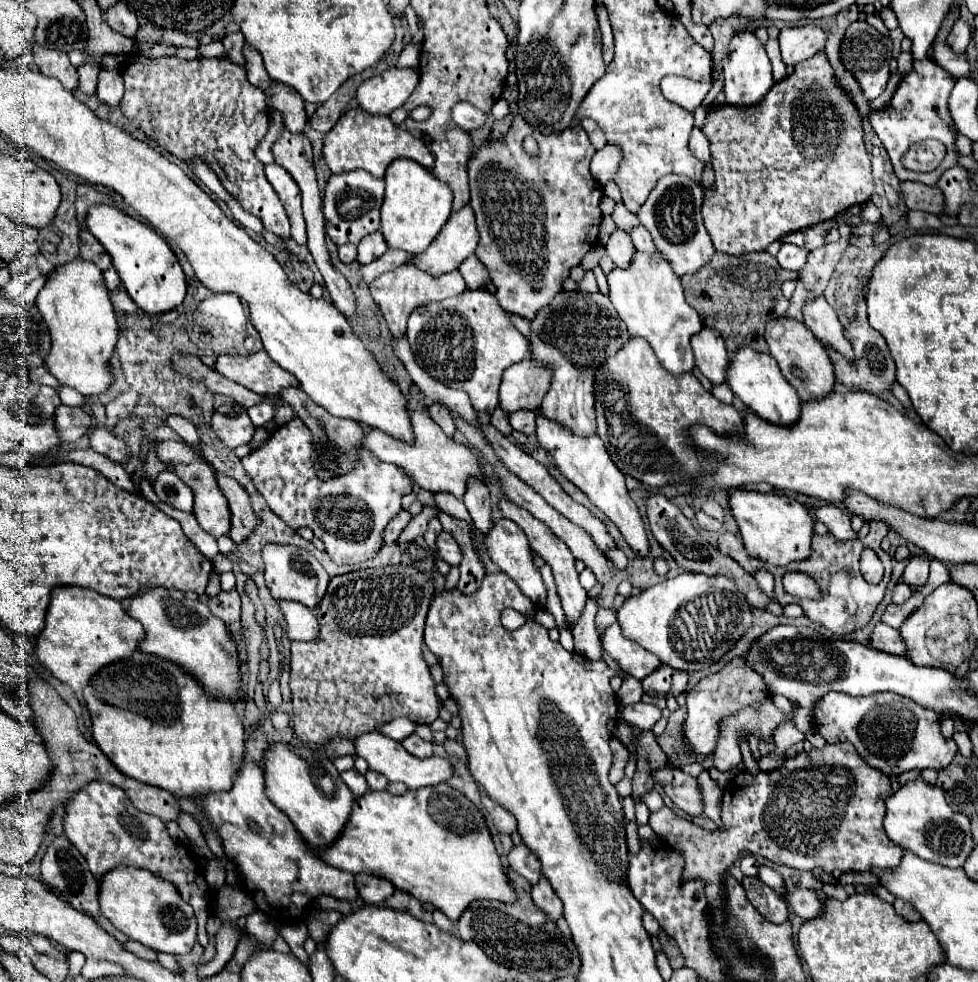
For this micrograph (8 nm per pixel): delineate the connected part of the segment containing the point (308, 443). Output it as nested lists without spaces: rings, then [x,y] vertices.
[[[299,417],[277,427],[269,439],[247,457],[241,459],[243,469],[251,477],[267,505],[291,529],[309,527],[315,537],[325,543],[325,551],[337,565],[359,565],[373,559],[383,545],[383,529],[389,519],[401,511],[401,497],[411,493],[413,481],[403,469],[383,463],[371,451],[361,451],[355,469],[349,473],[321,481],[311,463],[315,439]]]

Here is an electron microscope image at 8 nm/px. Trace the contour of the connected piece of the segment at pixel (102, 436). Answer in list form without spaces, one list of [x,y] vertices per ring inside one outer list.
[[[93,401],[93,417],[95,417],[95,425],[89,431],[89,441],[91,441],[91,449],[109,457],[113,463],[125,465],[131,451],[129,445],[123,437],[119,437],[115,433],[113,427],[107,427],[105,423],[105,407],[97,401]]]

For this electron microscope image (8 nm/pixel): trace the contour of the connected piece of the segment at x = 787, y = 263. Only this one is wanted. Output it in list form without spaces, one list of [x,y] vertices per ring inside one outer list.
[[[783,243],[781,251],[777,253],[777,261],[783,269],[791,269],[791,271],[799,271],[805,263],[807,263],[807,255],[809,251],[805,247],[797,247],[791,243]]]

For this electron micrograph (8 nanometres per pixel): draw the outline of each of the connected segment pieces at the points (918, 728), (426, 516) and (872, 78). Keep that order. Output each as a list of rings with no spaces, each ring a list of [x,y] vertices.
[[[827,693],[815,705],[815,731],[827,743],[851,743],[871,767],[887,777],[911,769],[943,769],[957,753],[955,741],[945,741],[939,731],[939,715],[897,693],[875,693],[869,697]]]
[[[425,507],[425,509],[423,509],[417,517],[413,517],[411,523],[403,529],[403,533],[399,535],[397,543],[399,543],[399,545],[401,545],[401,543],[409,543],[409,541],[421,537],[421,535],[425,533],[425,529],[427,529],[427,521],[431,519],[431,513],[439,515],[439,509],[437,509],[437,507]]]
[[[855,21],[843,37],[843,63],[847,69],[857,77],[865,97],[869,101],[877,99],[889,81],[889,63],[893,59],[893,41],[881,33],[877,33],[875,27],[871,27],[867,21]]]

